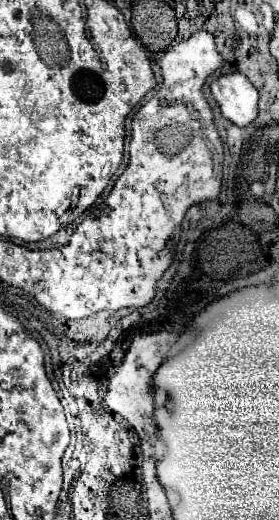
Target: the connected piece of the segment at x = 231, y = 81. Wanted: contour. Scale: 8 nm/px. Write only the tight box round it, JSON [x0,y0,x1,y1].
[211,73,259,127]

